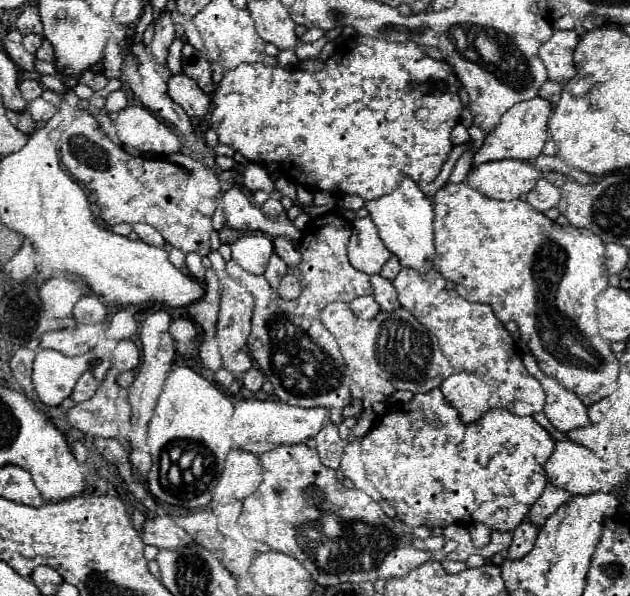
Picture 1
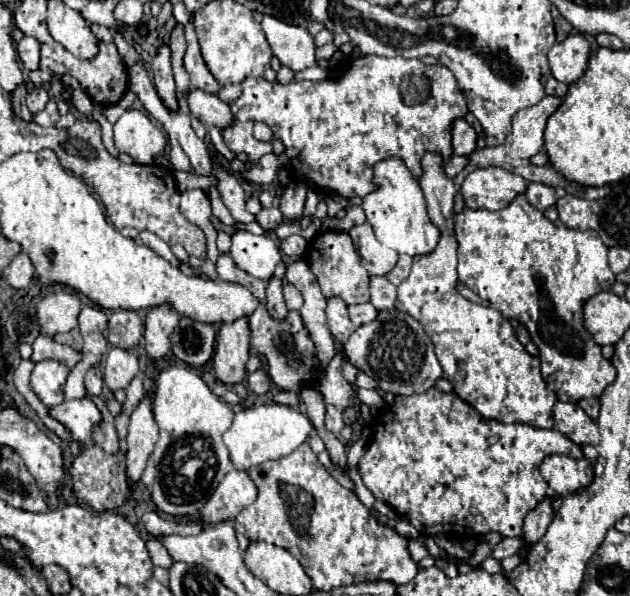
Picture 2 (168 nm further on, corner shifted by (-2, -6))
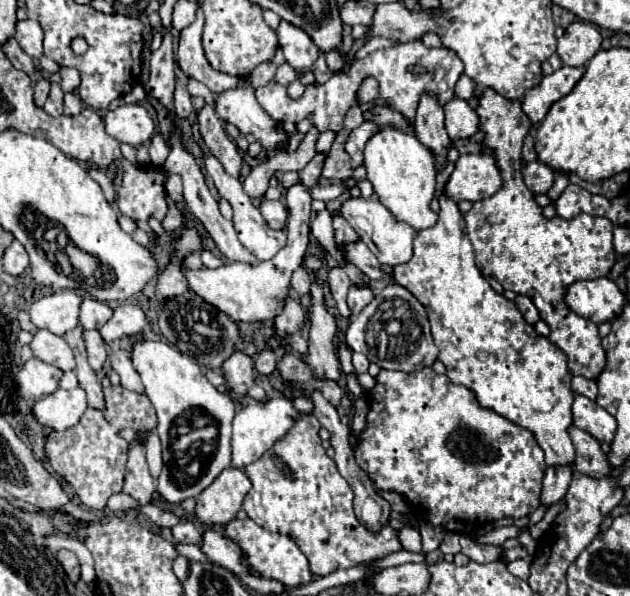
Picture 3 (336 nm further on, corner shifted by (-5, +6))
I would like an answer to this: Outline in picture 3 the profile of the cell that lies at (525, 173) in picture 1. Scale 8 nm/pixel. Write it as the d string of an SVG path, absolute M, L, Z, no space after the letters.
M465 154L455 162L445 194L455 202L485 200L503 188L503 178L491 154Z

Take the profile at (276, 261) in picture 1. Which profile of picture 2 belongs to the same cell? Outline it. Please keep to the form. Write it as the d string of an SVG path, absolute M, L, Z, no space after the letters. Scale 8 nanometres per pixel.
M270 280L266 288L266 308L274 320L286 320L288 308L282 298L282 280Z

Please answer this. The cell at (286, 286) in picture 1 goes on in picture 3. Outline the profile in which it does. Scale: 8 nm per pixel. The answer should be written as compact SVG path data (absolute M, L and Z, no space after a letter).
M301 266L301 268L297 268L297 270L293 272L291 286L293 286L293 290L295 290L295 292L299 292L299 294L309 294L311 276L309 276L309 272L307 272L303 266Z

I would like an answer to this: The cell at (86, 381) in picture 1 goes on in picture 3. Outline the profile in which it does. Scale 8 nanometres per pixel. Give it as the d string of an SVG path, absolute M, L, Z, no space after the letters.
M87 330L83 334L85 338L85 346L87 346L87 354L89 354L89 366L95 372L101 372L107 360L107 346L105 340L101 338L101 334L97 330Z

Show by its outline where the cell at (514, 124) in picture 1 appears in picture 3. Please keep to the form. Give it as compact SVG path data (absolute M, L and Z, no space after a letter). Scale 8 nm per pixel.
M563 66L561 70L543 76L541 84L537 88L531 88L529 92L525 92L523 100L521 100L521 108L527 114L529 122L533 126L537 126L549 112L551 104L563 96L567 96L575 82L583 76L583 68L571 68L571 66Z

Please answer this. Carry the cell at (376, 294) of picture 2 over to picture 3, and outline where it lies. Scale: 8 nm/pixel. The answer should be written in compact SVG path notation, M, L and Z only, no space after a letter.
M349 244L345 248L345 258L347 262L355 264L363 274L367 274L371 280L381 280L383 272L381 272L381 262L377 260L377 256L373 256L373 252L363 244Z

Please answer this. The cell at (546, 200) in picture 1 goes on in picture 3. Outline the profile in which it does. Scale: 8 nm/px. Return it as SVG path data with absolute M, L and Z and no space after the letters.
M527 162L523 168L523 176L525 176L527 188L533 194L547 194L555 180L555 172L541 162Z

